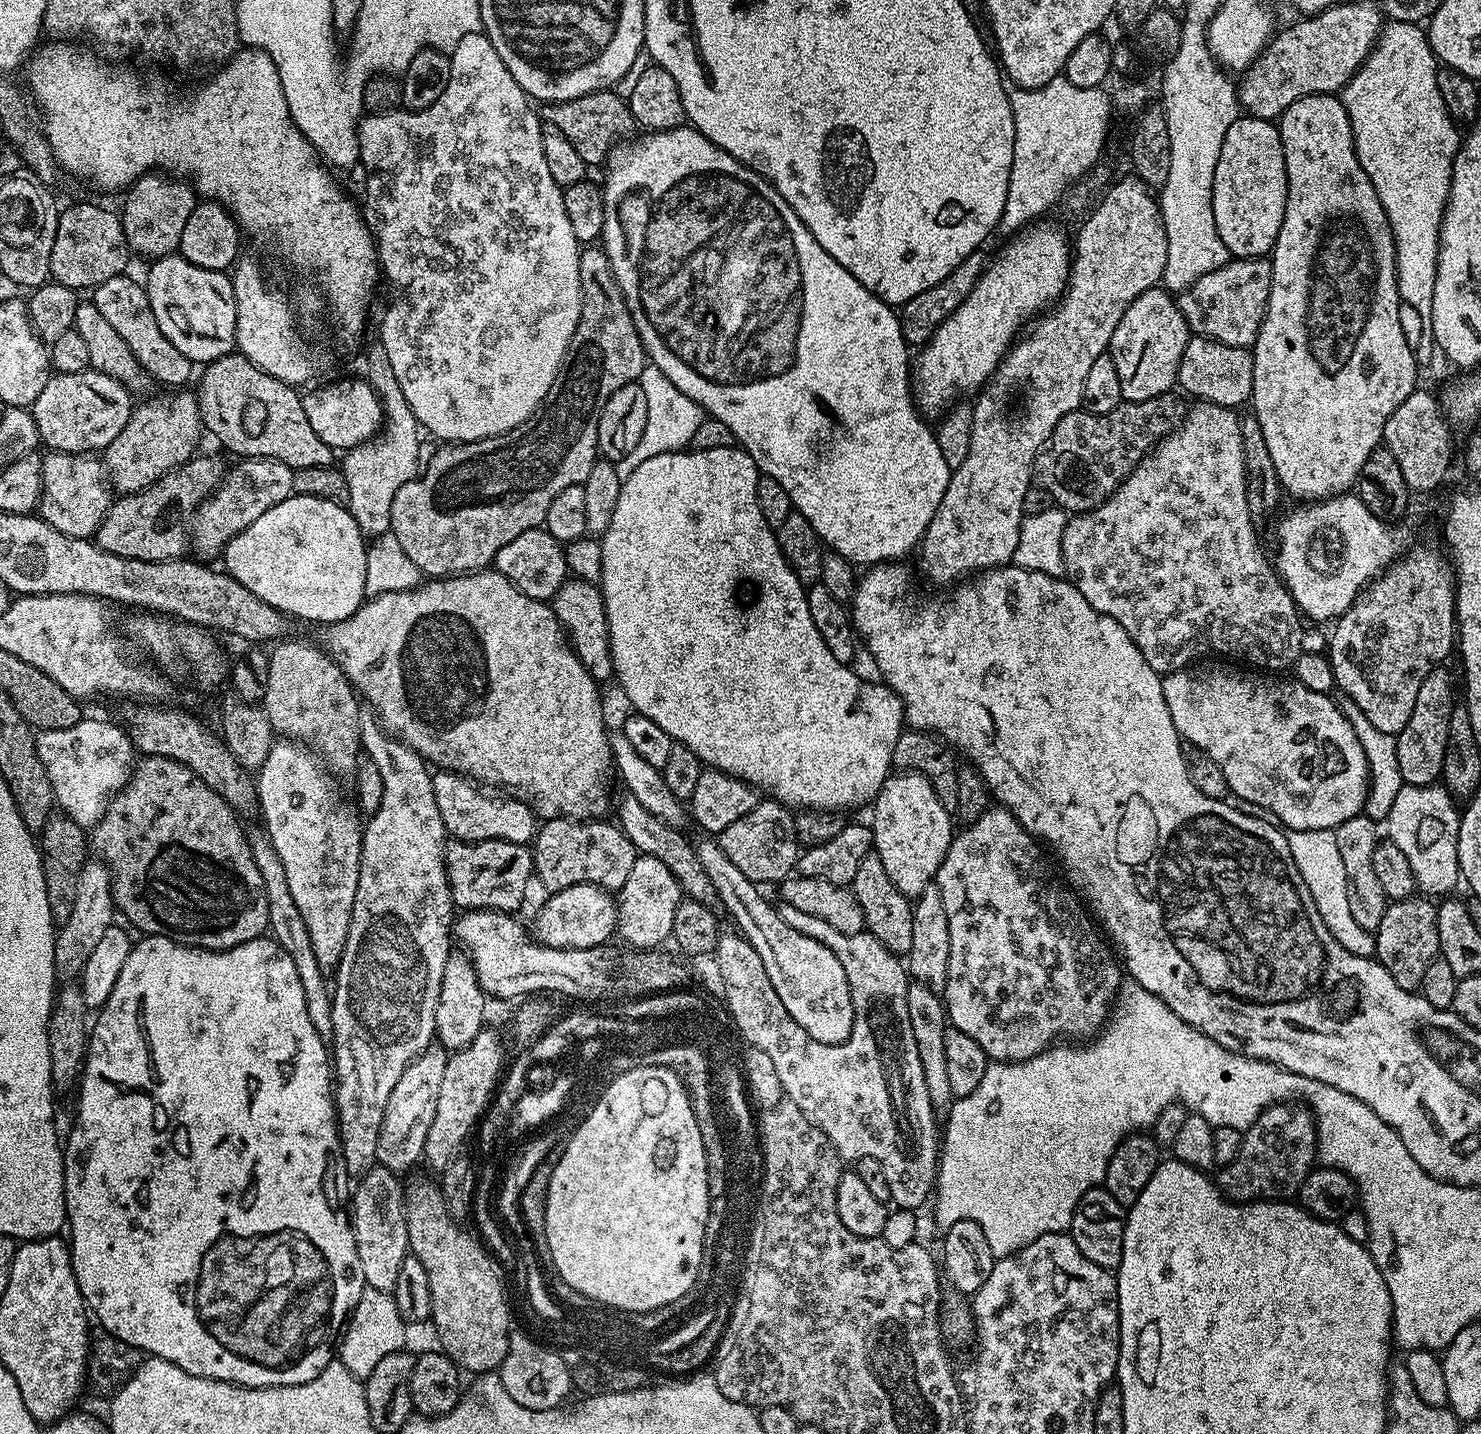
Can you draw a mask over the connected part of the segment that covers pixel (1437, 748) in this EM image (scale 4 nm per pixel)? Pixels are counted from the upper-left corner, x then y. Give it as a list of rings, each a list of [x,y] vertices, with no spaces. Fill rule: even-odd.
[[[1437,666],[1422,682],[1418,690],[1418,702],[1414,702],[1414,714],[1410,722],[1396,737],[1398,765],[1405,785],[1422,788],[1437,783],[1441,779],[1446,758],[1446,734],[1450,734],[1450,718],[1454,701],[1452,701],[1452,676],[1447,667]]]

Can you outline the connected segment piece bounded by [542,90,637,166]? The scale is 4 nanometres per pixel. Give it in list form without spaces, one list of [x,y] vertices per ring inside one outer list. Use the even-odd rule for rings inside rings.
[[[616,90],[591,92],[577,100],[549,104],[543,110],[545,111],[542,112],[543,119],[547,123],[549,120],[552,123],[549,125],[555,131],[570,138],[574,150],[578,150],[578,154],[582,154],[585,165],[588,166],[603,165],[613,147],[625,138],[631,137],[633,135],[633,133],[631,134],[632,128],[637,127],[637,122],[632,117],[632,111],[628,109],[627,99],[621,97]]]

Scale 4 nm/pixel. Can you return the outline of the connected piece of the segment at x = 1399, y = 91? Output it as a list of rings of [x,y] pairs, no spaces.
[[[1394,20],[1383,25],[1380,38],[1372,48],[1372,53],[1366,58],[1366,62],[1350,78],[1350,82],[1342,89],[1344,109],[1350,118],[1352,137],[1354,138],[1354,150],[1362,170],[1366,170],[1366,178],[1374,186],[1374,194],[1378,194],[1378,202],[1382,202],[1382,210],[1386,210],[1386,218],[1390,222],[1390,230],[1396,247],[1396,277],[1398,278],[1398,294],[1403,304],[1410,306],[1419,313],[1422,318],[1422,330],[1431,333],[1432,311],[1434,310],[1434,278],[1438,274],[1438,246],[1440,245],[1440,223],[1444,217],[1444,211],[1448,205],[1450,194],[1450,182],[1452,181],[1452,167],[1455,164],[1456,155],[1460,152],[1462,132],[1459,132],[1457,121],[1446,110],[1446,102],[1442,102],[1442,94],[1438,90],[1438,61],[1432,53],[1432,47],[1428,45],[1428,33],[1419,23],[1411,24]]]

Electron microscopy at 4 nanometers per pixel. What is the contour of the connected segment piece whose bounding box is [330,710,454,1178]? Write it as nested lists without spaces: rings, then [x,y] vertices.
[[[364,710],[360,713],[360,747],[363,755],[374,762],[374,766],[378,766],[378,774],[382,774],[382,798],[378,810],[372,816],[367,817],[366,823],[362,828],[362,839],[360,841],[360,873],[358,874],[358,890],[354,894],[354,910],[350,914],[350,930],[346,934],[346,946],[342,950],[342,958],[340,965],[336,967],[334,973],[334,987],[332,988],[332,1039],[330,1041],[330,1056],[334,1061],[334,1099],[336,1102],[336,1123],[340,1126],[340,1145],[342,1146],[342,1158],[344,1165],[348,1171],[349,1177],[359,1178],[373,1167],[376,1161],[376,1151],[378,1150],[378,1138],[380,1137],[380,1127],[382,1126],[382,1118],[386,1114],[386,1102],[390,1102],[390,1090],[394,1090],[394,1086],[398,1082],[398,1078],[402,1078],[402,1070],[406,1070],[406,1066],[410,1066],[417,1058],[422,1055],[427,1048],[433,1043],[436,1035],[436,1007],[440,1005],[440,987],[442,986],[442,974],[444,967],[450,955],[448,949],[448,936],[450,940],[450,929],[454,924],[454,905],[452,902],[452,891],[448,886],[448,875],[444,869],[444,850],[446,847],[446,833],[444,830],[444,823],[442,822],[442,814],[438,814],[438,802],[434,802],[434,786],[432,785],[432,772],[429,765],[417,754],[414,750],[410,750],[404,745],[403,740],[388,735],[384,731],[375,711]]]

